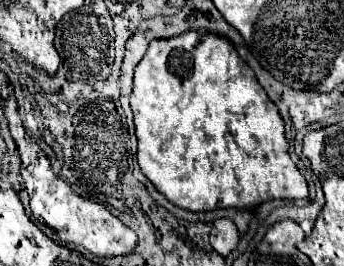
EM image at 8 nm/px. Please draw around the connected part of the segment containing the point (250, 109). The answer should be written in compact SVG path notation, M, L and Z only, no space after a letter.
M189 30L167 40L153 40L133 74L131 110L139 168L155 188L179 208L191 212L215 208L253 210L265 200L309 196L307 180L287 154L283 120L277 114L277 106L269 102L253 70L239 58L233 44L221 36Z

